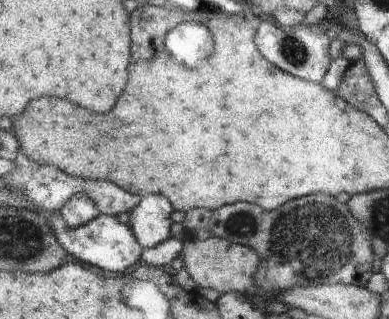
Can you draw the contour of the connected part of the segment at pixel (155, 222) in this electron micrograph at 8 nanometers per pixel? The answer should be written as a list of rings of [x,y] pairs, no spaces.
[[[145,196],[131,211],[129,226],[144,249],[150,249],[169,240],[171,204],[165,196]]]

